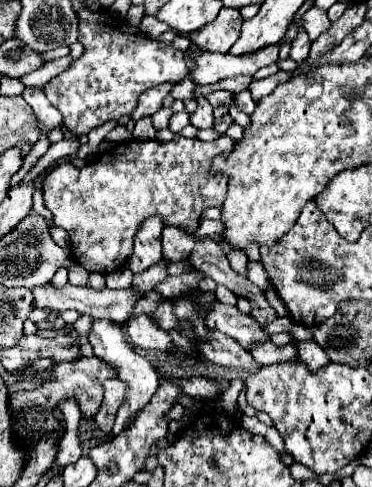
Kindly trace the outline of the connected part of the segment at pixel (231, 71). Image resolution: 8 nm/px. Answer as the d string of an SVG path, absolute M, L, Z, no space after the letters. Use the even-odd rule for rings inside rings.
M279 44L265 46L259 52L245 54L245 56L231 56L231 54L213 54L213 52L199 52L195 54L191 48L185 50L195 62L195 68L189 72L197 86L215 84L217 80L231 78L231 76L253 76L259 68L275 64L279 58Z

